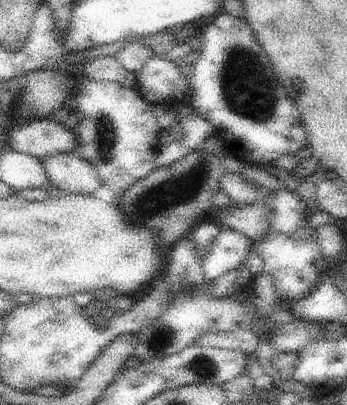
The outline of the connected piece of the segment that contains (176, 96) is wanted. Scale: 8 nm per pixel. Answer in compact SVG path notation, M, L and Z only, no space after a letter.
M153 55L137 74L137 86L144 99L152 105L173 105L190 96L190 86L182 74L181 65Z

